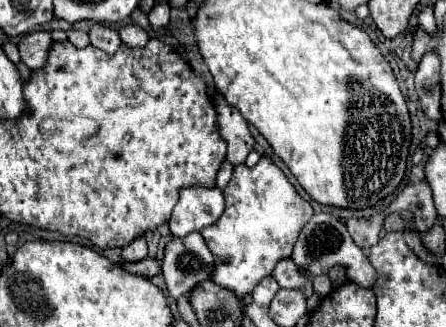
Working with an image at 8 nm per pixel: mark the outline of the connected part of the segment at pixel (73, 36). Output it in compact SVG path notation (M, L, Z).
M67 30L67 40L69 40L73 46L77 46L77 48L83 48L83 46L89 44L87 34L81 32L81 30Z

